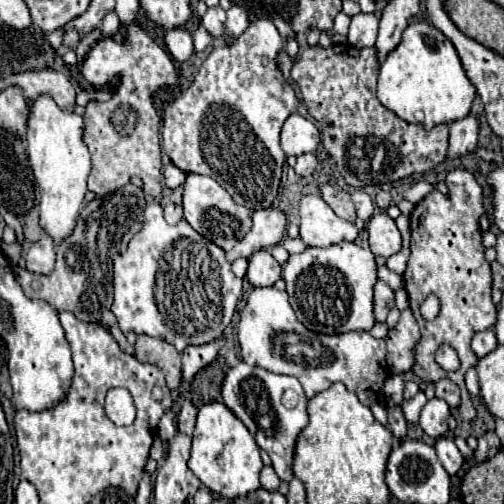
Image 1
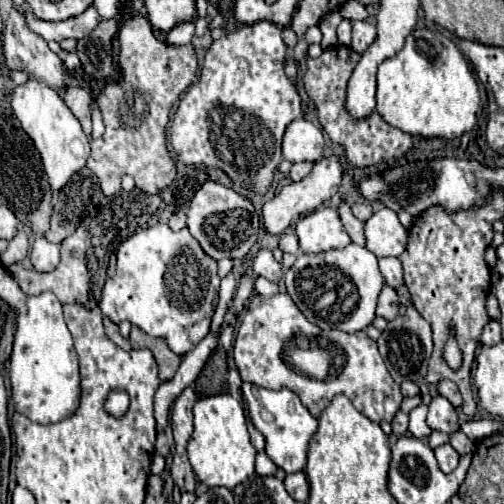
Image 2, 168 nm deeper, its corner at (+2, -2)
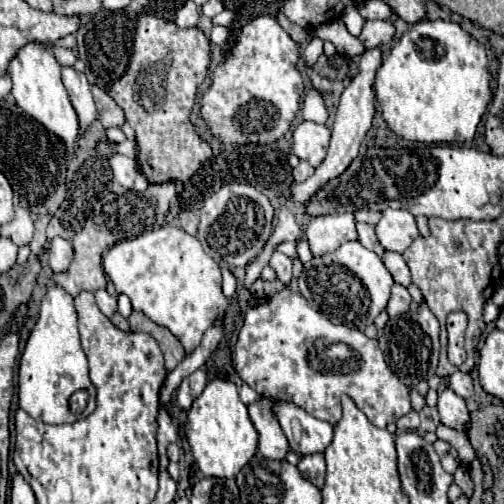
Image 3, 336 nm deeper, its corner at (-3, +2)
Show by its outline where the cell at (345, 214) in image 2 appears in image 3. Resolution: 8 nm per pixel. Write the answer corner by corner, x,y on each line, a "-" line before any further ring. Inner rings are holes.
357,222
357,232
359,232
359,242
361,242
365,248
369,248
369,250
373,250
373,252
377,252
379,256
383,256
383,254
385,254
385,248
379,244
379,240
377,240
377,236
375,236
375,228
373,228
373,226
363,224
363,222

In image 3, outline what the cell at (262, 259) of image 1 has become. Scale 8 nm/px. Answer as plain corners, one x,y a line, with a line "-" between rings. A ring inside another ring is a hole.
273,252
273,256
271,256
271,260
269,260
269,266
277,272
277,276
279,276
279,280
287,286
289,284
289,280
291,280
291,268
293,268
293,260
289,258
289,256
285,256
285,254
281,254
281,252

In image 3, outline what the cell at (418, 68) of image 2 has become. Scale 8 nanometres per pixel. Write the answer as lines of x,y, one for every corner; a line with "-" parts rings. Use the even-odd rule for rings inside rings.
421,20
391,48
375,76
375,98
387,128
399,138
425,144
461,144
475,136
477,124
492,99
489,58
485,48
459,24
445,20

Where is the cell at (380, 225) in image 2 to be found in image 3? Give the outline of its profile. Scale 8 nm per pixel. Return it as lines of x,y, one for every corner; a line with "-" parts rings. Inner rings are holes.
387,208
375,230
381,246
385,250
393,250
399,254
403,254
411,246
411,242
419,236
415,216
407,210

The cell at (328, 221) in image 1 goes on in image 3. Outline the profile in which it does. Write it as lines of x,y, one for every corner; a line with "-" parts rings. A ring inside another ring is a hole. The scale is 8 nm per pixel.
329,214
311,218
305,228
305,236
309,240
313,256
323,256
335,252
339,244
347,240
357,240
355,218
353,214

